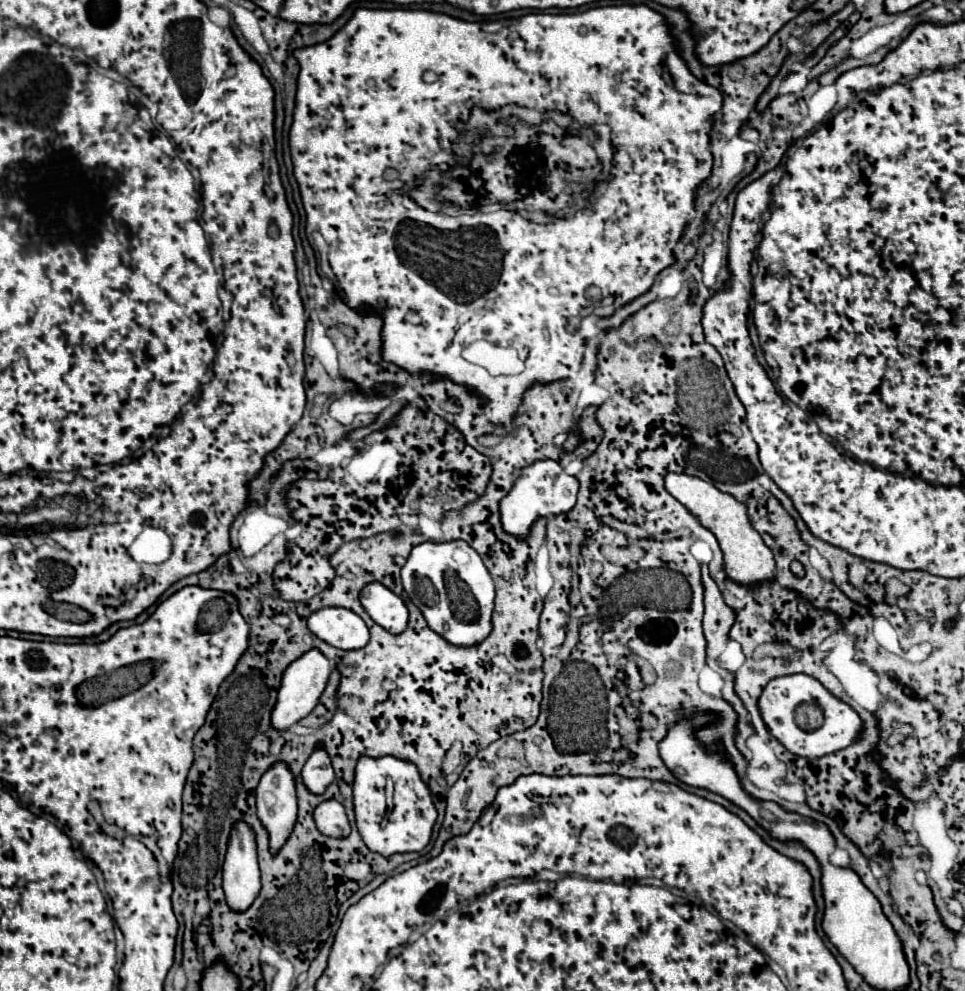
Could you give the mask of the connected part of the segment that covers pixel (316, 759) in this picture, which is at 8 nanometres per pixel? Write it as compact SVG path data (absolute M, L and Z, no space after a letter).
M315 750L311 754L311 758L303 766L301 780L307 790L311 790L311 794L323 794L327 790L327 786L335 780L335 774L325 750Z

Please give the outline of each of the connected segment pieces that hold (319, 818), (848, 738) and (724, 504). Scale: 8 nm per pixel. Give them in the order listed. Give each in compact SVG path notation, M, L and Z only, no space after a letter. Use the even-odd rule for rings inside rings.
M337 800L321 802L315 808L315 824L319 832L329 838L345 838L351 832L351 824L347 820L345 808Z
M791 674L791 676L781 676L781 678L771 680L759 698L759 708L761 708L761 716L763 716L769 732L791 754L803 756L803 758L821 758L825 754L847 748L849 744L859 740L859 734L863 730L863 720L859 718L859 714L849 704L845 704L843 700L833 696L817 678L807 676L807 674ZM801 702L813 702L823 710L825 722L821 728L805 732L795 724L795 708Z
M667 474L665 488L683 506L687 506L689 512L695 514L705 528L709 528L717 536L719 546L725 556L725 572L733 582L743 584L743 586L753 586L753 584L773 578L773 572L775 572L773 552L765 546L759 532L751 526L747 506L743 502L735 500L727 492L721 492L711 482L705 482L689 474Z

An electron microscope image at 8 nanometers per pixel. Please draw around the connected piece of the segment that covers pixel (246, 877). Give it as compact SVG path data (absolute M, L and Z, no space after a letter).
M239 822L235 824L229 840L229 850L223 864L223 892L227 906L235 912L247 910L259 896L261 880L257 866L257 848L253 830Z

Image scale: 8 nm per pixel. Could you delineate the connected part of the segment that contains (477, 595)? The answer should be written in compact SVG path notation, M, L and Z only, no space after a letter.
M453 540L453 542L425 542L419 544L411 550L411 556L407 558L407 564L401 568L401 582L403 590L409 596L409 600L421 610L427 626L443 636L449 644L453 646L475 646L491 634L491 614L495 606L495 586L493 580L481 560L481 556L463 540Z

